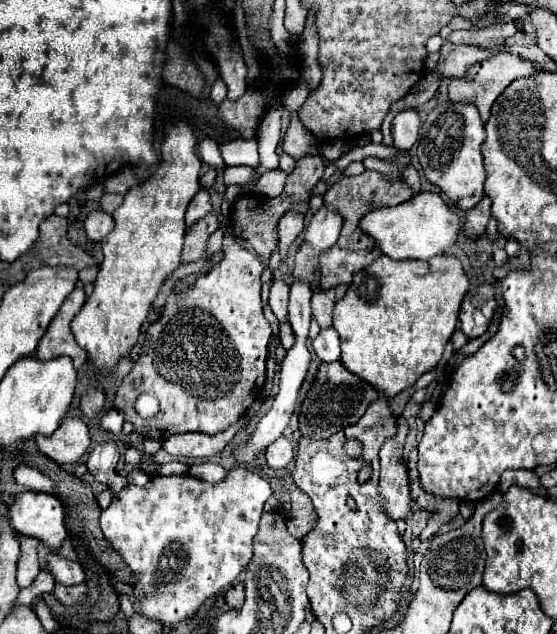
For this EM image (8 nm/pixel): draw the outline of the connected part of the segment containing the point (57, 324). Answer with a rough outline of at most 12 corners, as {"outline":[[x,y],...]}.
{"outline":[[75,288],[51,320],[35,356],[51,360],[69,356],[79,370],[87,352],[71,334],[71,320],[85,304]]}

